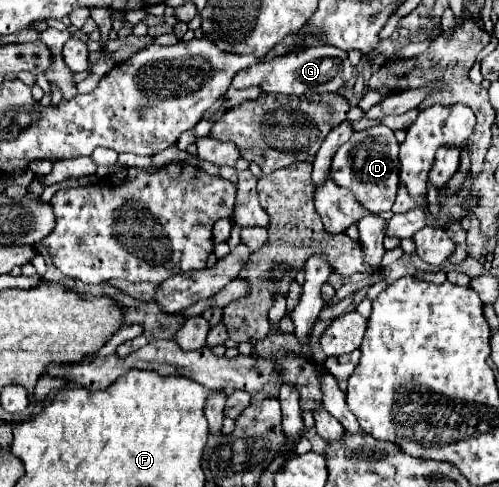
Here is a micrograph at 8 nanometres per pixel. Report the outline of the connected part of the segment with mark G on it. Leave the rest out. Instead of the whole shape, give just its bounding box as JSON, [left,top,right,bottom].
[233,46,353,96]

